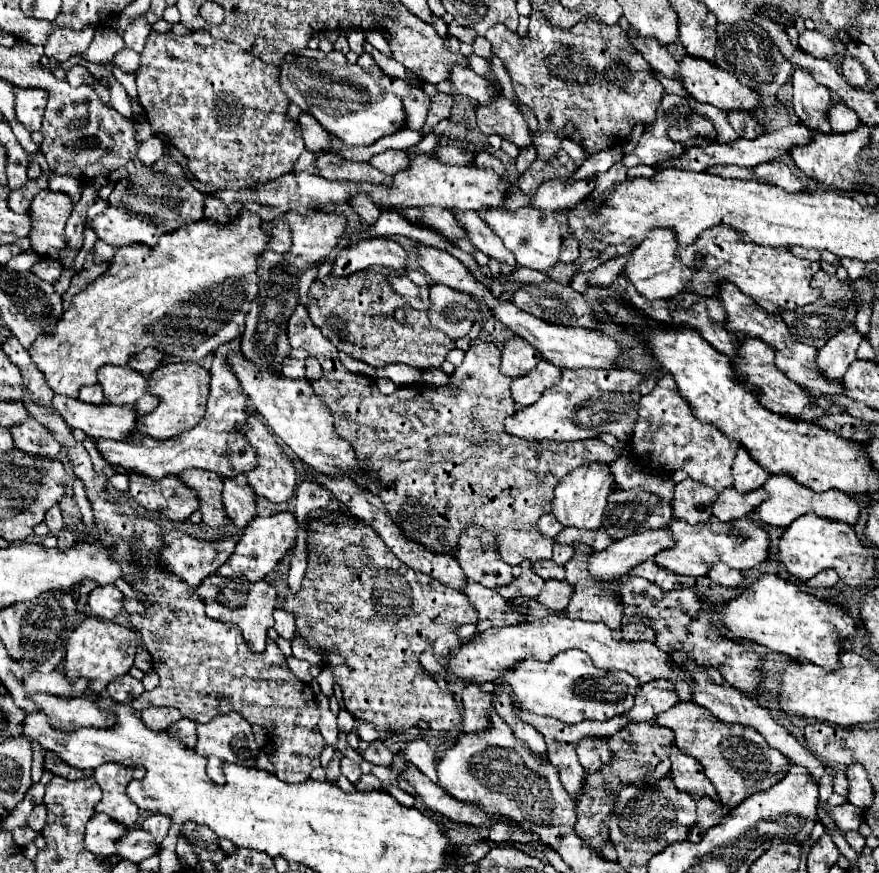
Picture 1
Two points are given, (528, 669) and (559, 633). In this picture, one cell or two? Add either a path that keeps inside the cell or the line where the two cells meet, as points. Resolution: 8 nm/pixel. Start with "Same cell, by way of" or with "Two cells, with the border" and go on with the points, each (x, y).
Two cells, with the border (509, 671), (516, 668), (516, 665), (520, 664), (523, 660), (532, 658), (540, 660), (542, 663), (549, 663), (557, 654), (571, 650)

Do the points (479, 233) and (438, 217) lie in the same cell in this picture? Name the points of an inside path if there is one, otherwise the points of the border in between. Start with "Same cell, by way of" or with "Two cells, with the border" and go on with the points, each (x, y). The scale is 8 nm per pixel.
Two cells, with the border (453, 211), (453, 214), (456, 216), (457, 222), (459, 222), (459, 224), (468, 232), (469, 238), (472, 240), (472, 243), (476, 246), (476, 249)

